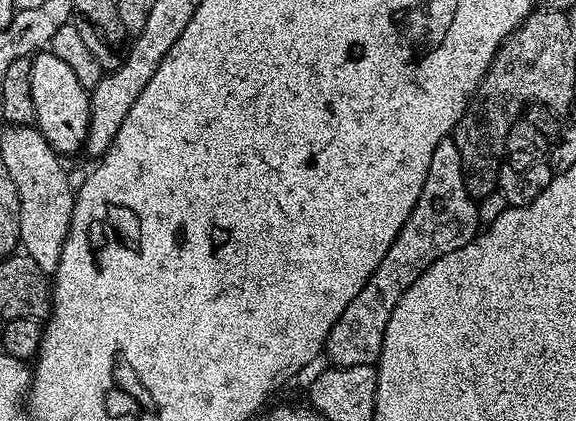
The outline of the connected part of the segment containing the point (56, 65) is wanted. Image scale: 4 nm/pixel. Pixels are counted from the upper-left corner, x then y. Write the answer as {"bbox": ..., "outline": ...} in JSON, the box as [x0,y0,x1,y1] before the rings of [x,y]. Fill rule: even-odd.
{"bbox":[31,50,90,157],"outline":[[[40,50],[31,59],[31,101],[35,101],[33,118],[35,126],[51,145],[51,149],[62,157],[73,155],[82,150],[85,134],[89,131],[90,92],[79,85],[75,73],[64,61],[59,61],[52,51]]]}

